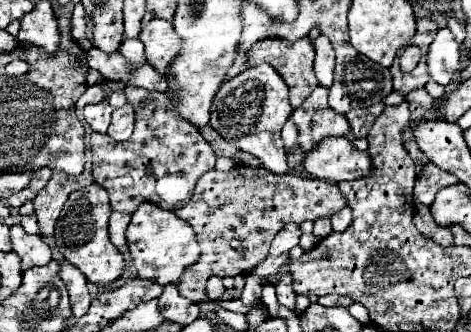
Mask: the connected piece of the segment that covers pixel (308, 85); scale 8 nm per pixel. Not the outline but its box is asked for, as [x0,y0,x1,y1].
[247,37,319,109]

